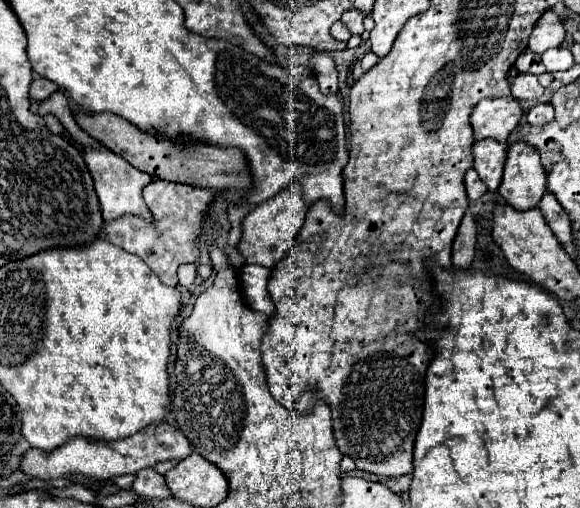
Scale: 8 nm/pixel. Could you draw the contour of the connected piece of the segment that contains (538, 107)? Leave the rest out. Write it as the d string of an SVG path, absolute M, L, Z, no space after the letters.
M536 103L528 115L526 115L528 123L530 125L536 125L536 127L542 127L546 123L550 123L554 119L554 107L550 103Z

